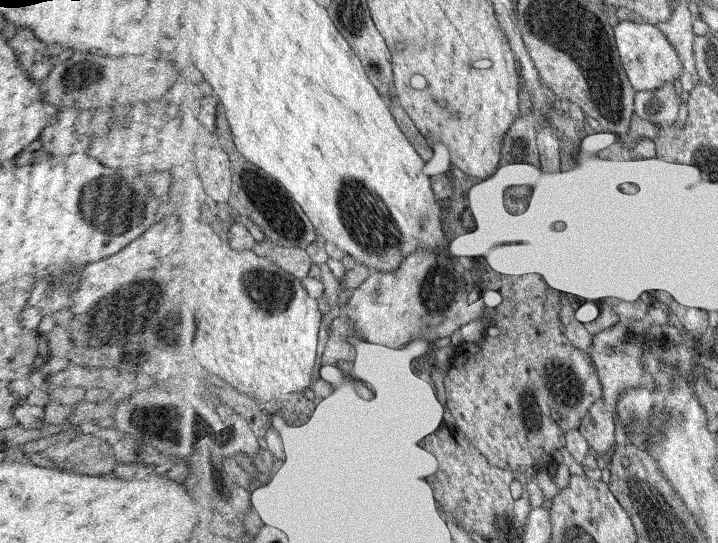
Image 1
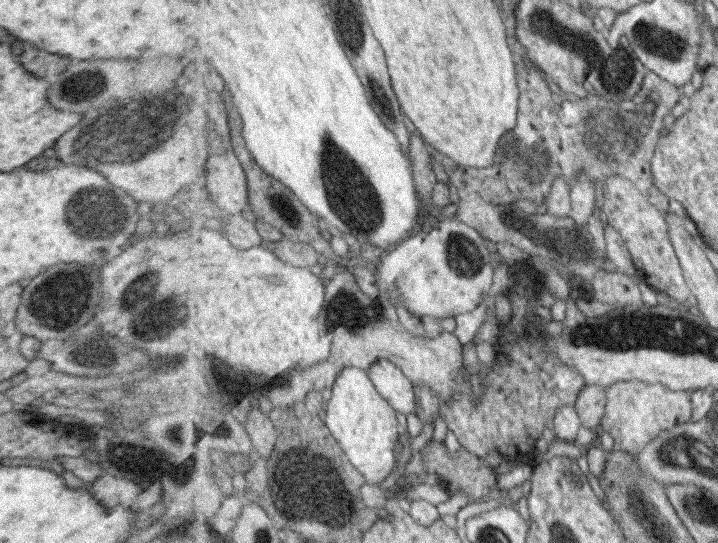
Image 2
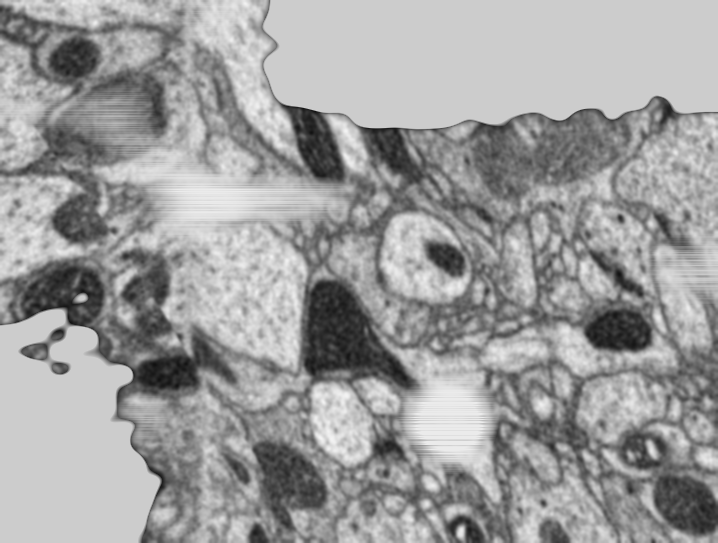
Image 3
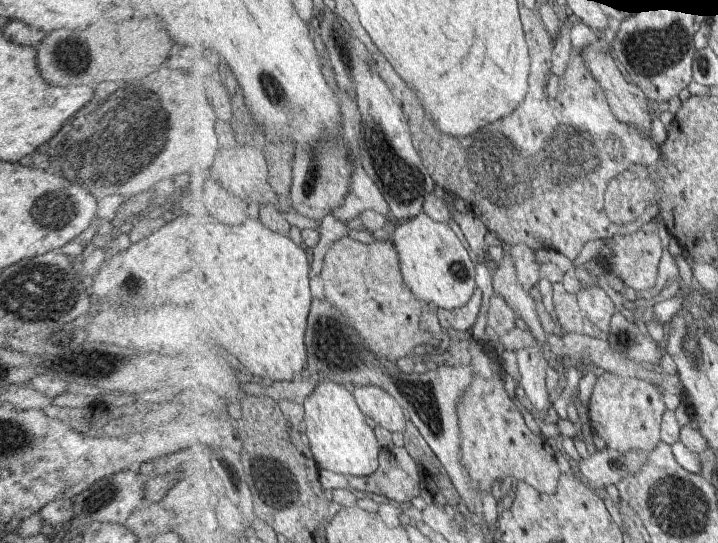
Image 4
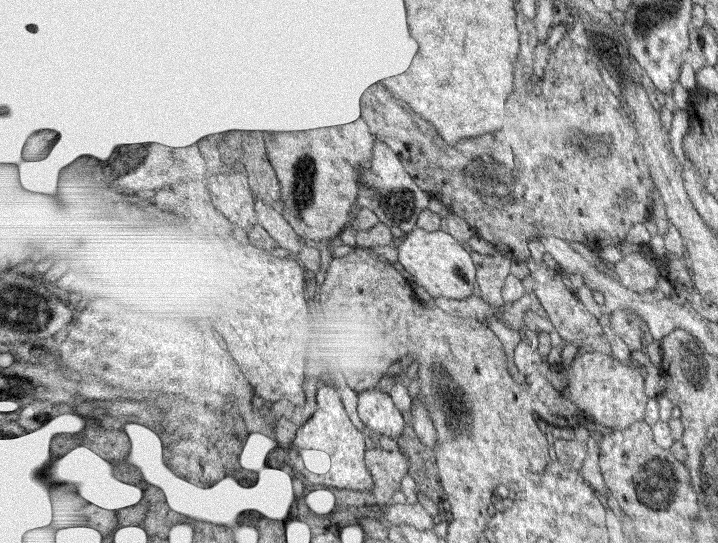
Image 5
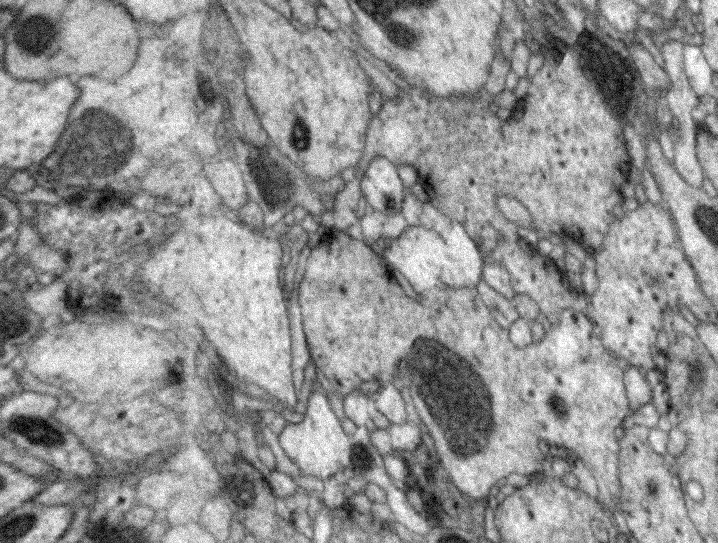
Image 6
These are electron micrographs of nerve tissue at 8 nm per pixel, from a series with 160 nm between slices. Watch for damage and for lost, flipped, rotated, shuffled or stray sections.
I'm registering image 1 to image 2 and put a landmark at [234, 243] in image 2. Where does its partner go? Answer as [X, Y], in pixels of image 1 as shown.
[226, 239]

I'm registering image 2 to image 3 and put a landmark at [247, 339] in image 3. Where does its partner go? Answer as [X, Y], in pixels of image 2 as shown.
[251, 345]

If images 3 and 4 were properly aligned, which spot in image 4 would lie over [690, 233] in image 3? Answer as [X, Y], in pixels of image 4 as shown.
[698, 244]

